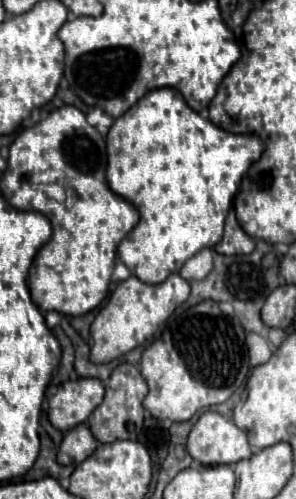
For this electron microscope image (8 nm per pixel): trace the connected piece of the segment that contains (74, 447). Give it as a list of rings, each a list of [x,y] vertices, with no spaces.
[[[86,424],[74,426],[72,430],[66,432],[60,450],[58,450],[58,462],[62,466],[70,466],[70,464],[80,464],[84,462],[84,458],[88,458],[88,454],[92,454],[92,450],[96,450],[96,440],[92,438],[92,432],[88,430]]]

